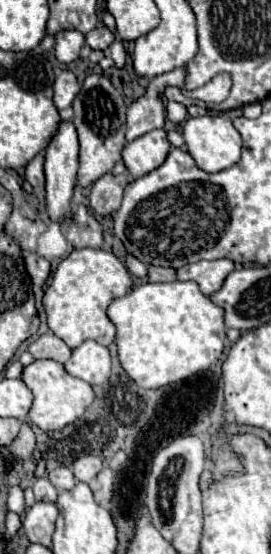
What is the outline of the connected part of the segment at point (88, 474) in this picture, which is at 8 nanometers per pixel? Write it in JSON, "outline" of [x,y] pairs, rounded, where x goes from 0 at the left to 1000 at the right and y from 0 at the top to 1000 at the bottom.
{"outline":[[[306,821],[306,825],[292,825],[292,829],[262,839],[262,847],[269,847],[269,857],[277,857],[292,868],[328,872],[328,868],[351,865],[358,854],[380,847],[380,832],[373,832],[365,825],[351,825],[351,821]]]}

